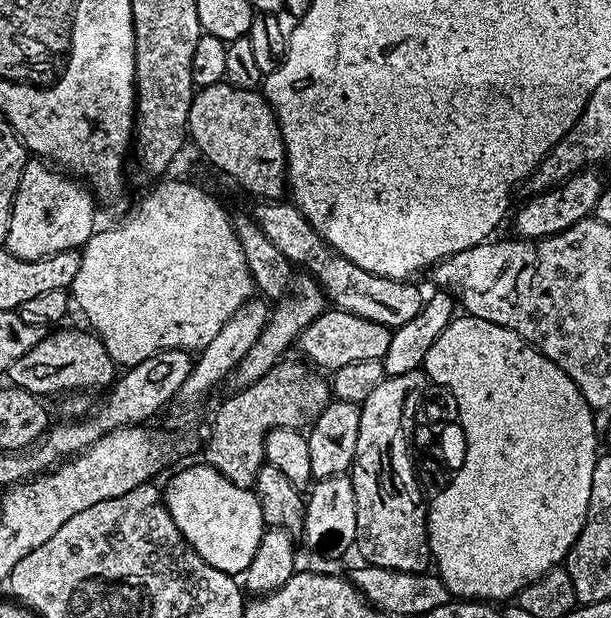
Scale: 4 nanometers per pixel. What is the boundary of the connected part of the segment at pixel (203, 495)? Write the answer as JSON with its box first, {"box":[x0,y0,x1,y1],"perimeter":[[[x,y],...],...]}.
{"box":[163,462,267,577],"perimeter":[[[198,462],[170,478],[169,485],[164,485],[163,499],[175,526],[179,526],[183,538],[203,562],[232,577],[243,574],[251,566],[251,558],[255,558],[255,550],[267,530],[252,487],[239,486],[219,470]]]}

